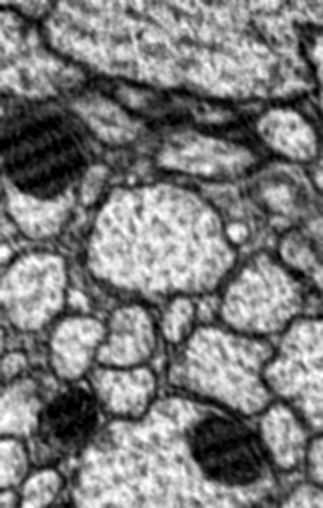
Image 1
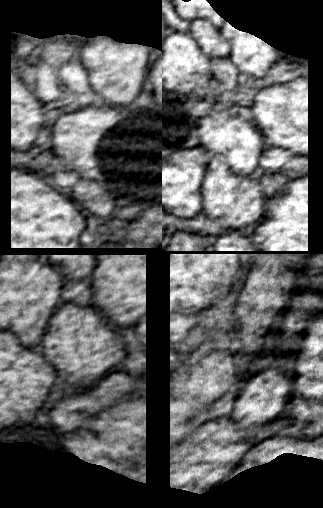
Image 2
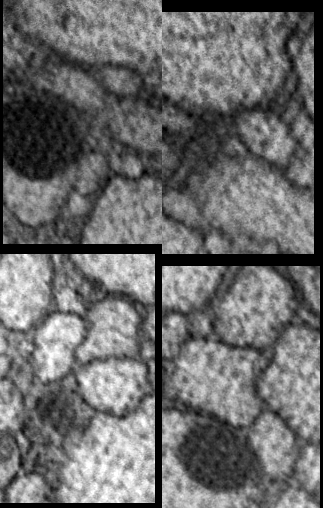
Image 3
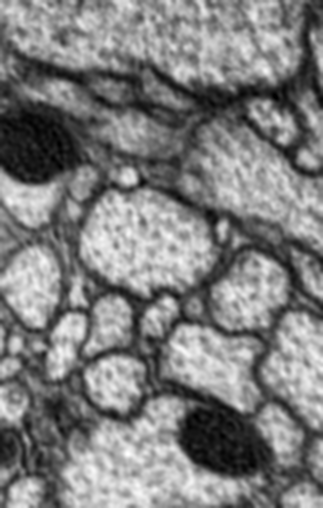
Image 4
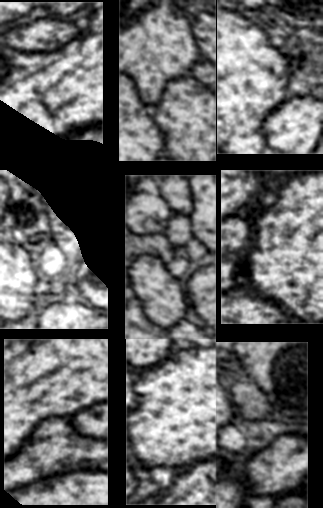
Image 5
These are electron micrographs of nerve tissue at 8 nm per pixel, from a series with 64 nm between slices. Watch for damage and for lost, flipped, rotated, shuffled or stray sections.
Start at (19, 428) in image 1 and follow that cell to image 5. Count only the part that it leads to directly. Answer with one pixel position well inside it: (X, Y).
(144, 212)

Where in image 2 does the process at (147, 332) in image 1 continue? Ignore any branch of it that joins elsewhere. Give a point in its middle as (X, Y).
(228, 199)

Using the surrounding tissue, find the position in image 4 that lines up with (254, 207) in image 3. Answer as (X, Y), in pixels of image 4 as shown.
(261, 192)

